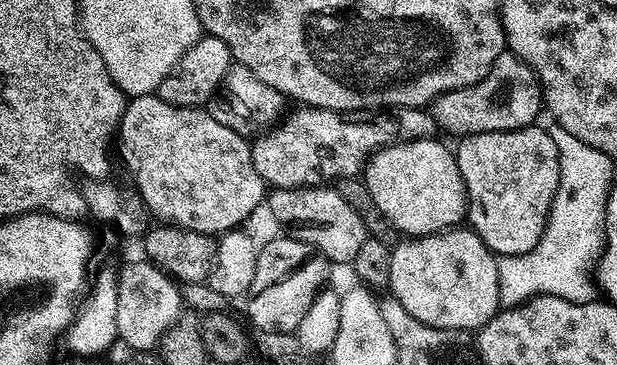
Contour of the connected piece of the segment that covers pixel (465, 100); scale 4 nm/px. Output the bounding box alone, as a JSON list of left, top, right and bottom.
[429,51,543,139]

